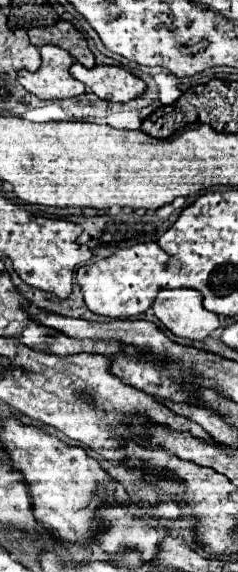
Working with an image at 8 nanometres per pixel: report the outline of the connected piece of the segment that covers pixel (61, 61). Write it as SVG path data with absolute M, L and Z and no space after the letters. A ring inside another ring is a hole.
M47 44L41 46L41 68L37 72L19 70L17 80L21 86L43 98L43 100L63 100L63 98L75 98L85 92L85 84L75 80L69 74L69 66L73 64L73 58L67 50Z

